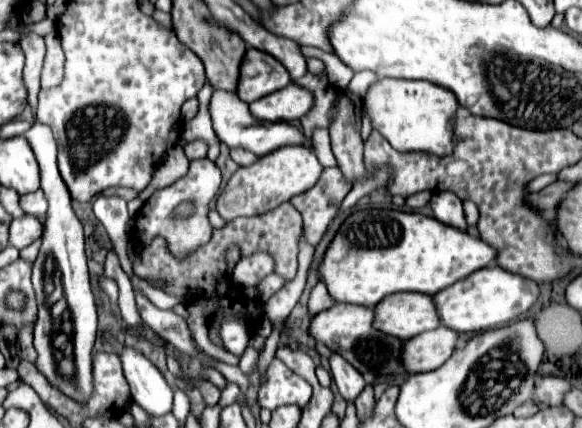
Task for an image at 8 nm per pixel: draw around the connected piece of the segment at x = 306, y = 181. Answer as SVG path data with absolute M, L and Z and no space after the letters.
M285 146L279 148L267 156L263 156L259 162L239 168L227 182L225 190L217 198L219 214L223 220L233 220L237 216L259 216L275 206L291 200L293 196L305 192L319 180L323 172L323 166L319 164L313 150L305 146Z

